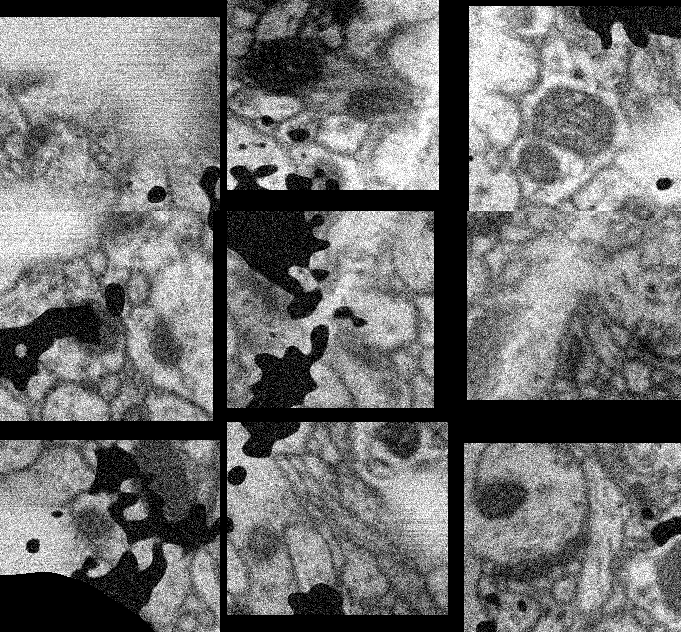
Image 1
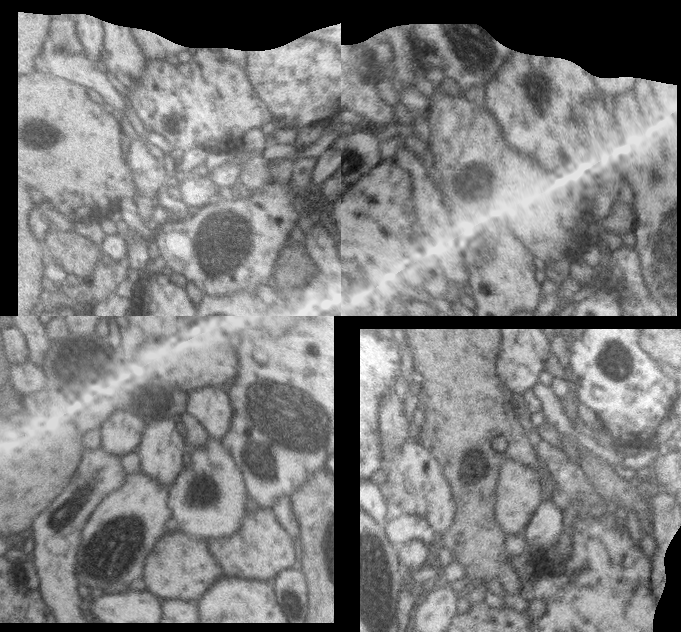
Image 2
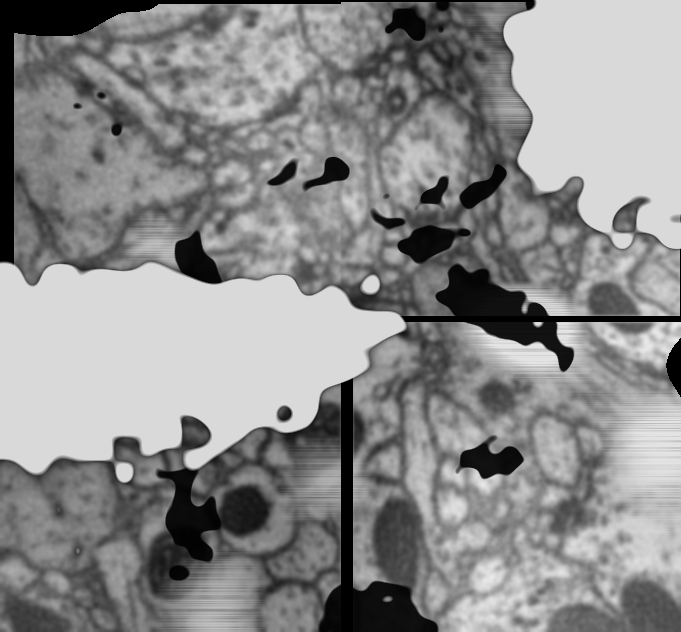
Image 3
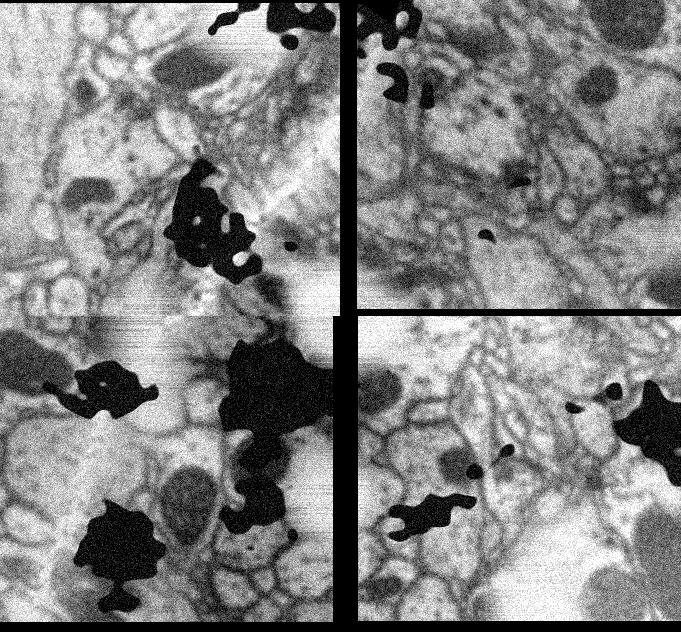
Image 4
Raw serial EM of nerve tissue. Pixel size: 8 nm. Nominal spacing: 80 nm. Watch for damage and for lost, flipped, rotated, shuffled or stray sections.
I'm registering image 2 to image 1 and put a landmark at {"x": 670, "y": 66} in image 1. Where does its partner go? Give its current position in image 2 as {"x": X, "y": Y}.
{"x": 418, "y": 402}

